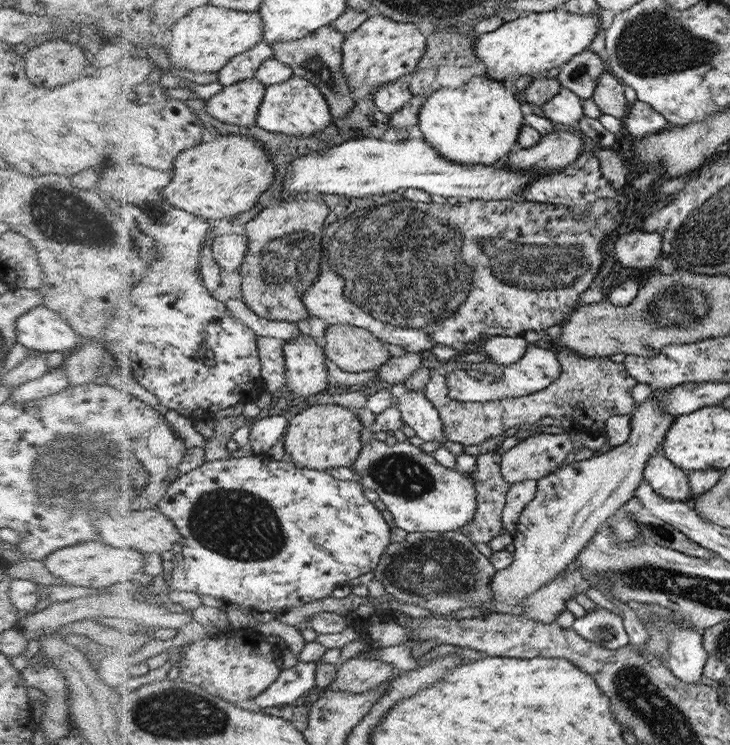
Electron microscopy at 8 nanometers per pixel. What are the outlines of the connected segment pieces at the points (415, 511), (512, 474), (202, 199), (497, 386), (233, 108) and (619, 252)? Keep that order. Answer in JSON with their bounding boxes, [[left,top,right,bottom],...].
[[352,440,477,532],[500,430,573,485],[163,135,276,222],[447,345,562,402],[202,77,267,126],[614,230,662,269]]

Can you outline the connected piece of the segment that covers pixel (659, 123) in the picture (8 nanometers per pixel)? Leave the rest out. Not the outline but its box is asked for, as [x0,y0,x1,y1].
[622,100,670,141]

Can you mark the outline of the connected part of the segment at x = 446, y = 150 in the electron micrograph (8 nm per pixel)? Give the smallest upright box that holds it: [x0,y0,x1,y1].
[418,74,526,164]

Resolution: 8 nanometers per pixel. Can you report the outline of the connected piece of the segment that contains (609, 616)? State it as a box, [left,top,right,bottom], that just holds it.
[572,607,630,650]

